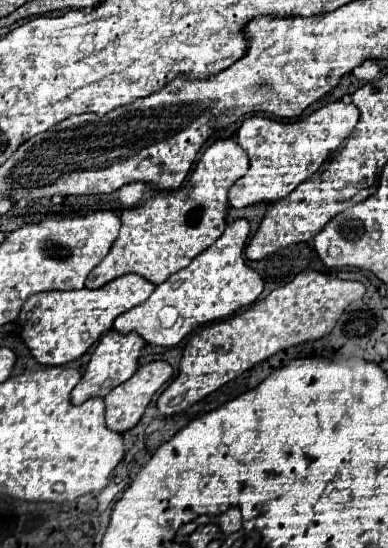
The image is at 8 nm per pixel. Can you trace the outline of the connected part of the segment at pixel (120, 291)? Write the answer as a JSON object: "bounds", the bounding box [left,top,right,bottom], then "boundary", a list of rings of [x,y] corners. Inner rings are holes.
{"bounds":[19,273,155,365],"boundary":[[[129,273],[109,281],[101,289],[81,289],[81,291],[45,291],[33,293],[25,299],[19,325],[21,337],[29,347],[31,355],[41,365],[65,365],[69,361],[79,359],[105,331],[113,327],[115,317],[125,313],[127,309],[139,305],[153,293],[155,285],[147,279]]]}

